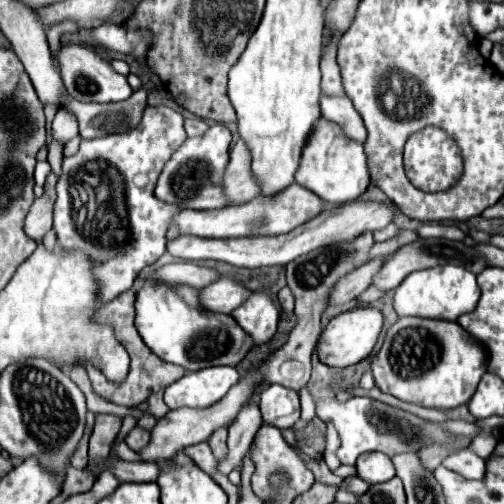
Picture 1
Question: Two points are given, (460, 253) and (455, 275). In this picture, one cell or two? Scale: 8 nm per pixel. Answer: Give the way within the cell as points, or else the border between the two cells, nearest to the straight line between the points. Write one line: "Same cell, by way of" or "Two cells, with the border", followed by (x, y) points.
Two cells, with the border (394, 291), (404, 281), (404, 278), (407, 278), (412, 272), (436, 266), (445, 266), (446, 264), (463, 266), (466, 270), (477, 275)

